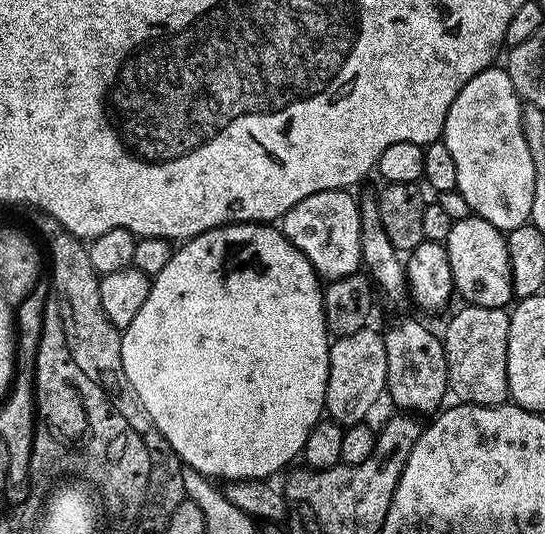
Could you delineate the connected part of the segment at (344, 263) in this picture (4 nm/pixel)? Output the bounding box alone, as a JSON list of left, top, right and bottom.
[281,189,363,281]

